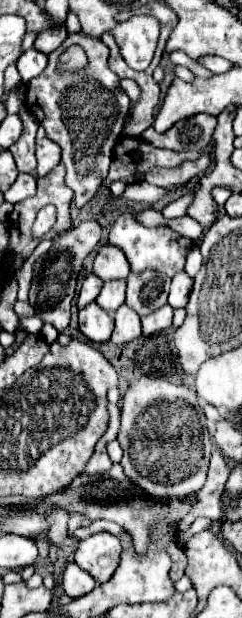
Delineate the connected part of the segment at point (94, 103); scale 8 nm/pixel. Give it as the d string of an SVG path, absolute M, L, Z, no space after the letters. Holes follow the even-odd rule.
M81 32L71 34L71 38L67 38L67 46L59 46L59 50L51 52L49 64L47 56L35 48L23 52L17 60L21 80L29 82L33 78L27 84L27 98L25 98L27 108L33 114L37 114L37 118L41 116L41 124L47 130L47 138L51 138L63 148L61 162L67 168L65 182L75 194L73 202L77 208L83 208L103 184L113 160L113 148L117 144L117 138L123 130L131 106L127 94L119 88L119 76L109 70L107 60L109 48L101 40ZM73 44L85 50L89 66L85 66L81 72L75 72L73 76L65 76L63 72L57 70L57 62L59 56Z

